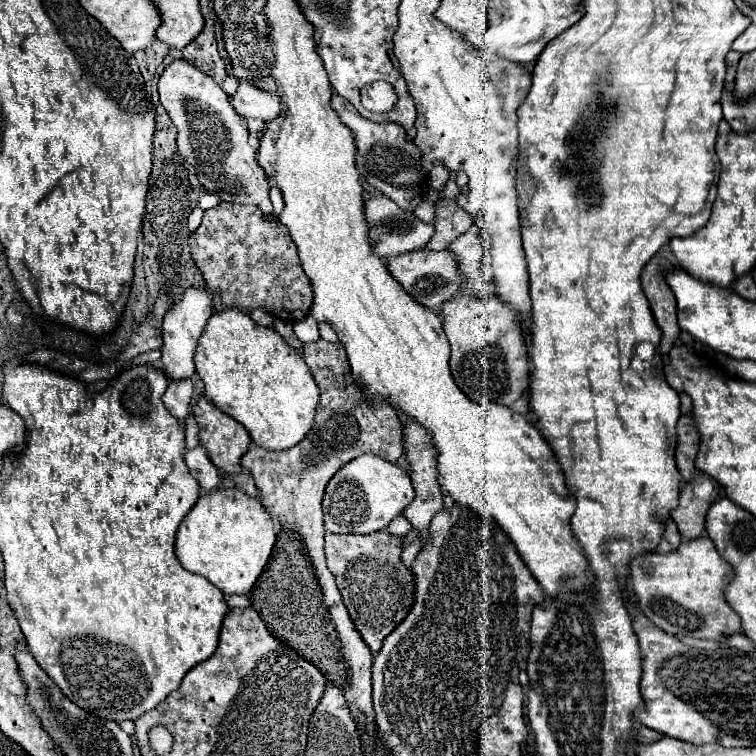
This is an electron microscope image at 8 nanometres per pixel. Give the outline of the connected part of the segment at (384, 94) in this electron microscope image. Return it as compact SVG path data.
M384 81L370 83L368 87L362 89L362 105L374 113L390 111L394 103L396 103L396 93L392 91L392 85Z

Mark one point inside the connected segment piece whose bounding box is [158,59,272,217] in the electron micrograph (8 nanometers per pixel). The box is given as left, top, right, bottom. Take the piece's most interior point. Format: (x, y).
(225, 164)

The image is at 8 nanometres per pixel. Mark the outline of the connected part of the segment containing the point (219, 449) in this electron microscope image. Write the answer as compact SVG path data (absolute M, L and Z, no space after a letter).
M200 397L192 407L192 415L200 427L200 443L208 449L212 463L226 473L240 471L240 457L246 453L250 435L224 411L212 405L206 397Z

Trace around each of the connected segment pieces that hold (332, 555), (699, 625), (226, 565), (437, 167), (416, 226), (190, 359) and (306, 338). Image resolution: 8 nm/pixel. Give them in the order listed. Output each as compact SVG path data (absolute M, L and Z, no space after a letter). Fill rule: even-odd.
M386 531L370 535L334 535L326 533L326 563L336 579L342 601L372 653L378 653L382 641L404 619L412 605L414 581L408 567L400 561L400 537Z
M706 535L684 541L672 553L646 553L636 557L630 565L630 579L640 611L670 635L726 643L730 635L742 633L742 621L724 597L728 583L734 579L734 571L728 561L720 559L720 553Z
M212 489L202 495L176 533L176 557L190 573L206 577L224 595L250 593L276 541L274 521L266 507L240 489Z
M442 161L438 163L432 163L432 169L428 173L428 183L434 187L434 189L442 189L444 183L450 179L450 171L448 167L442 167Z
M374 195L374 197L366 199L366 219L368 219L368 225L370 225L372 247L380 257L402 255L402 253L408 253L408 251L424 249L426 243L430 241L430 237L434 235L434 225L424 223L414 213L400 209L386 195Z
M190 287L188 291L184 291L182 301L178 305L174 305L164 315L164 323L162 323L162 337L164 337L162 363L164 363L164 373L170 381L190 379L194 375L196 345L198 345L200 333L202 333L204 325L208 323L210 315L212 315L212 295L206 289L196 289L196 287Z
M308 315L302 321L294 323L294 333L302 343L310 343L310 341L316 341L320 337L318 335L318 323L312 315Z

